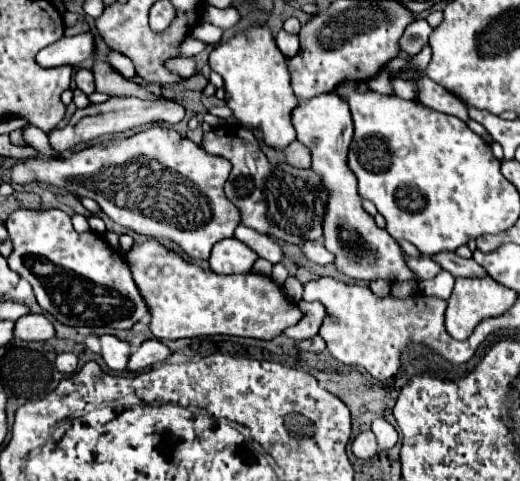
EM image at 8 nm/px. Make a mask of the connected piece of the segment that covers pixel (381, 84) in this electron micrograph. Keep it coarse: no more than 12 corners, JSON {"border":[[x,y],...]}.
{"border":[[381,69],[371,81],[365,81],[369,89],[391,95],[389,73]]}

